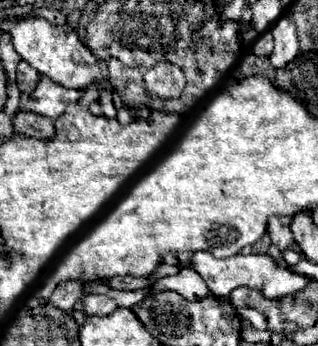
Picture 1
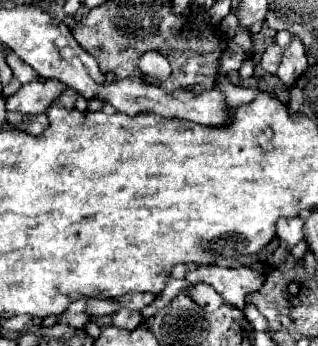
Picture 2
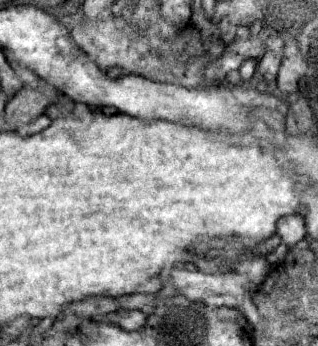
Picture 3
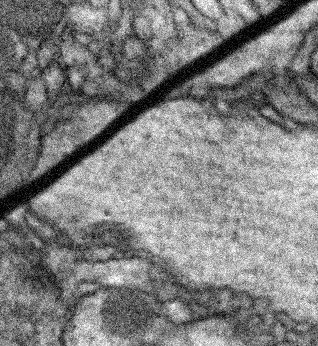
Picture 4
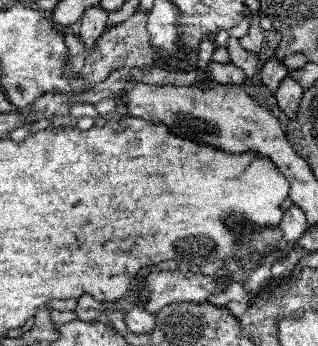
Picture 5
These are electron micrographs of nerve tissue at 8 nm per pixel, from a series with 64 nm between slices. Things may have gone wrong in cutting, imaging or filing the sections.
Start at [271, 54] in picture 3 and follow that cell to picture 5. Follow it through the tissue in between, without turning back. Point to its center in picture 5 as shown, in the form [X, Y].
[273, 72]

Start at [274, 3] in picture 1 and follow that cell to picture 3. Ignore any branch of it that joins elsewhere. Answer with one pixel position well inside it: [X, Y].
[246, 7]

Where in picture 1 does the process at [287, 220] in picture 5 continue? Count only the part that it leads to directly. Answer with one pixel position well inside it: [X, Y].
[280, 229]

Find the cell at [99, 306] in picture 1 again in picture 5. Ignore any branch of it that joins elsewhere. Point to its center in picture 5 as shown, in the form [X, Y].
[138, 321]

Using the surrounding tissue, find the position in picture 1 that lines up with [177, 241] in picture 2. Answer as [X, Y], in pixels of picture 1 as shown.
[160, 228]

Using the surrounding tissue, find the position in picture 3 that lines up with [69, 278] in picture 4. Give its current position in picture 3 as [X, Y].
[242, 289]

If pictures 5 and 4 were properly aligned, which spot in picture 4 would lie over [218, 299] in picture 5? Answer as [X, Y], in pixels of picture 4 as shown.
[91, 286]

